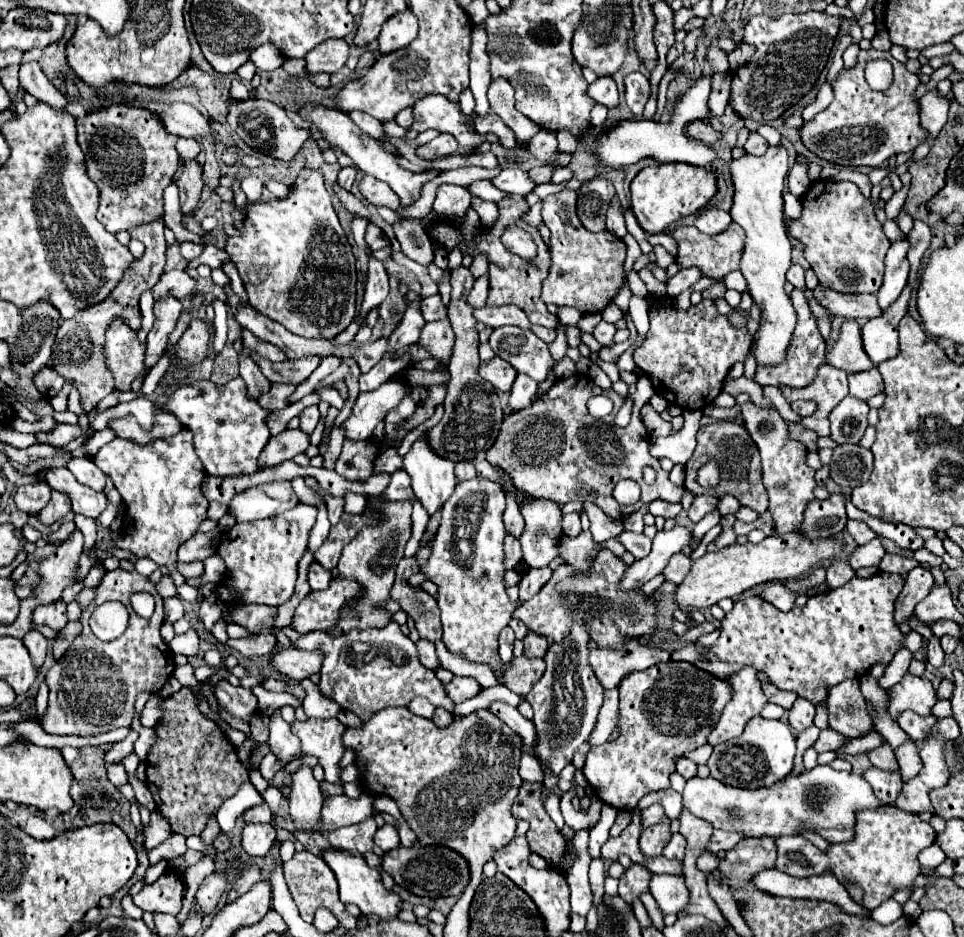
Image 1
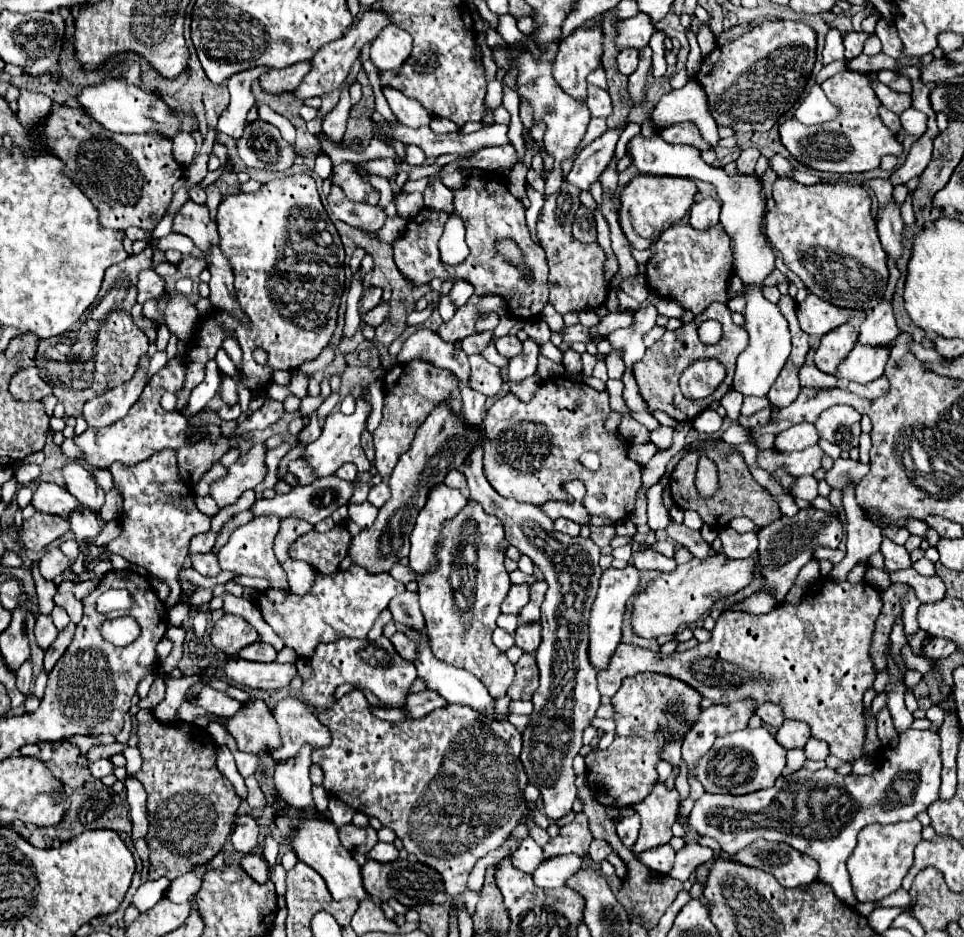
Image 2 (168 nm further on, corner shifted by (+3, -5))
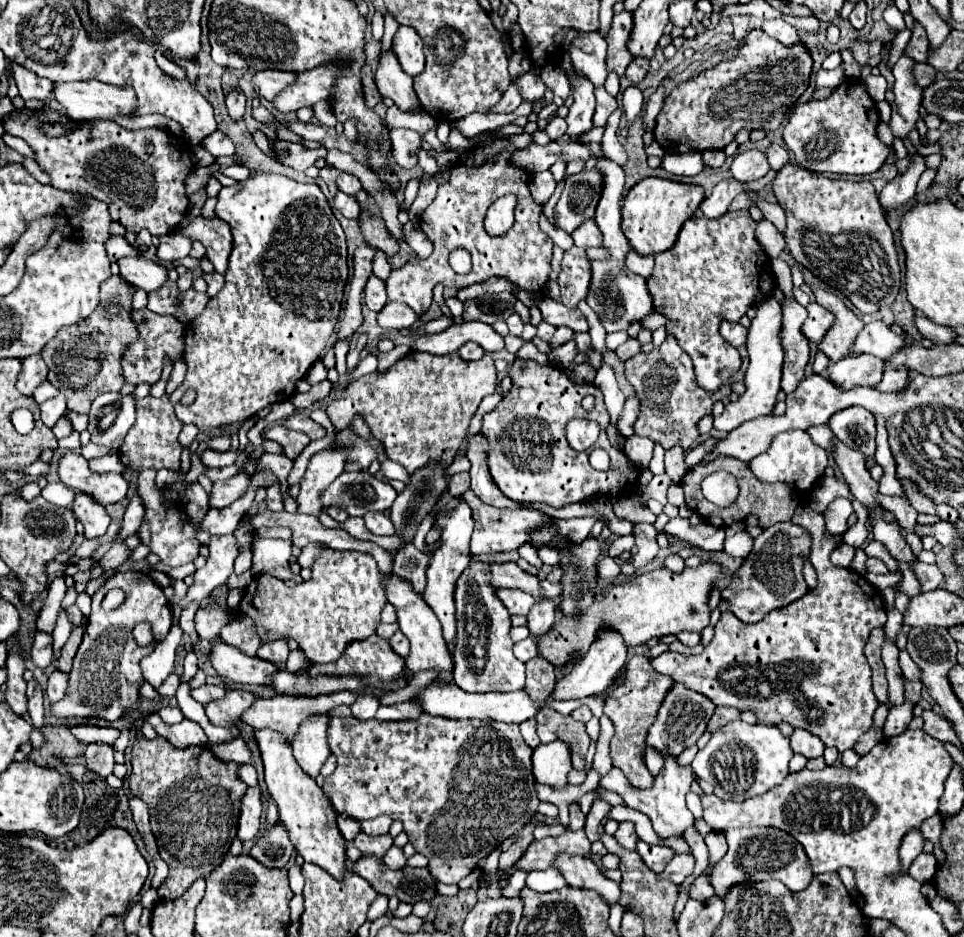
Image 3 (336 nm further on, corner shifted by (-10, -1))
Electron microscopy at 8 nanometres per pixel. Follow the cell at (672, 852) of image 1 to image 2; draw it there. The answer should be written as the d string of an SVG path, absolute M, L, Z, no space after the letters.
M659 845L655 849L649 849L645 853L639 853L637 859L651 871L655 873L663 873L667 875L671 865L673 865L673 857L675 857L675 851L671 849L671 845Z

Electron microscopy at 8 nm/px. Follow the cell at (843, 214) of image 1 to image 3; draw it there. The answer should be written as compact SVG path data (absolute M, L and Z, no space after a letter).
M794 163L784 165L776 179L772 181L774 195L782 209L786 211L786 231L784 239L792 257L812 271L822 283L830 289L840 291L848 297L862 313L876 313L882 305L892 305L900 289L900 265L894 245L892 231L884 219L876 189L866 179L828 179L822 175L812 175L808 169L802 169Z

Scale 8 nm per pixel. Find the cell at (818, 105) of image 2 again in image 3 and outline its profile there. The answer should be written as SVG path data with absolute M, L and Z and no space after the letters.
M838 67L838 69L824 71L824 69L818 70L816 73L816 85L820 89L834 89L846 80L844 69Z

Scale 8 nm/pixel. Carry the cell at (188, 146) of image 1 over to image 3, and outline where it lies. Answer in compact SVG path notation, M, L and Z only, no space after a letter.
M214 131L206 141L200 143L206 151L210 151L214 157L220 155L234 155L234 143L220 131Z

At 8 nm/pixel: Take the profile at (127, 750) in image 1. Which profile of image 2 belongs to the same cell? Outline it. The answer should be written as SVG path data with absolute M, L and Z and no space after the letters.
M111 743L111 745L93 745L89 751L87 751L87 759L89 761L97 761L97 759L109 759L111 755L115 753L123 753L123 749L127 747L127 743Z

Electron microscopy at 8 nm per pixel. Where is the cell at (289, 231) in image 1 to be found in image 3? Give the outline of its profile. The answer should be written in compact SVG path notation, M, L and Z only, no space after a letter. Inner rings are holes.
M254 173L248 181L240 181L236 183L234 187L222 187L222 191L218 193L218 205L216 205L216 215L220 219L224 219L230 227L232 227L232 233L234 233L234 249L232 249L232 255L230 255L230 267L224 275L226 283L224 283L224 289L208 301L206 309L192 321L188 323L188 331L184 335L184 341L186 341L186 349L184 349L184 361L188 365L188 373L186 373L186 379L184 383L170 395L170 401L176 409L176 415L182 423L194 423L198 425L200 433L208 433L216 427L222 427L222 425L238 425L242 423L244 419L256 415L260 409L264 409L266 405L272 405L272 403L280 403L280 401L286 401L290 399L294 393L296 393L296 387L294 383L298 379L302 379L308 369L316 363L316 359L320 359L334 335L334 329L336 329L336 323L338 323L338 315L340 315L340 305L342 305L342 297L344 297L344 287L346 287L346 281L348 281L348 247L346 247L346 235L344 235L344 229L340 225L340 221L334 217L322 189L316 185L316 183L298 183L294 179L288 179L284 175L276 175L276 173ZM188 389L194 389L196 391L196 399L192 405L182 405L180 399L184 397L184 393Z

